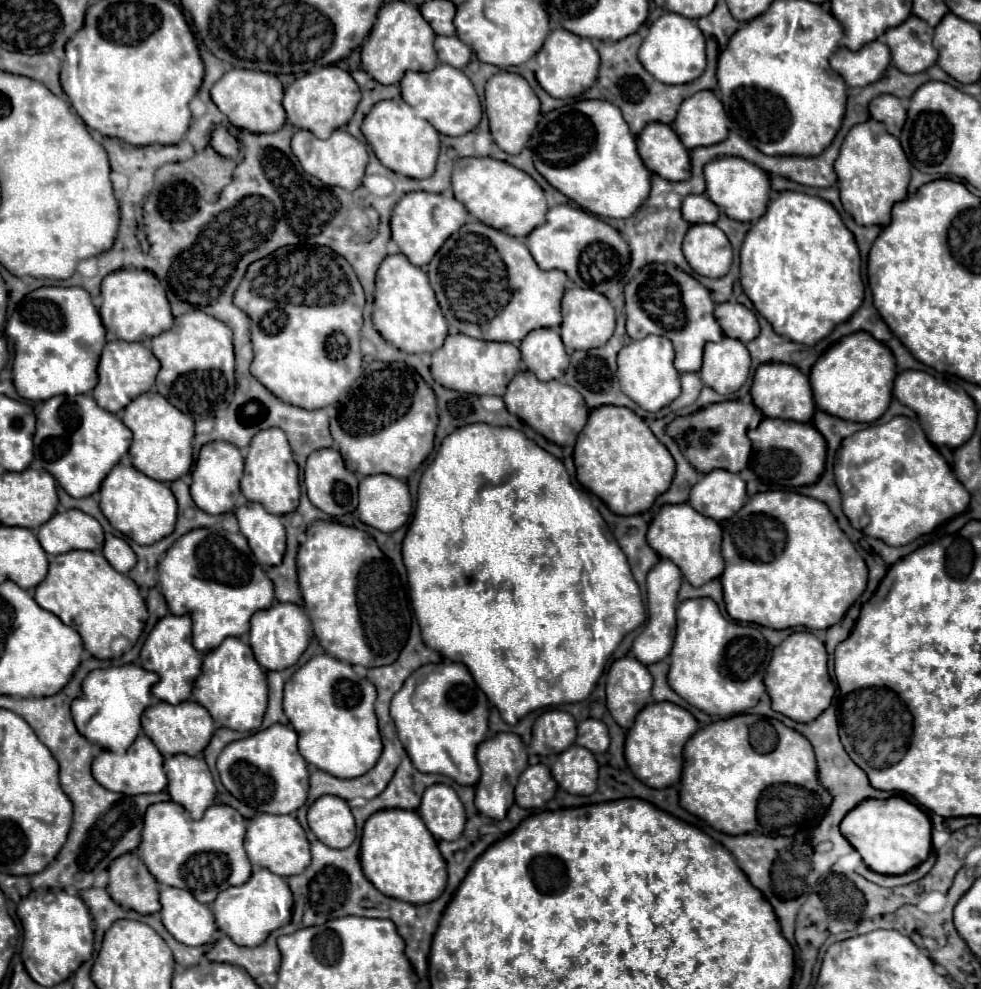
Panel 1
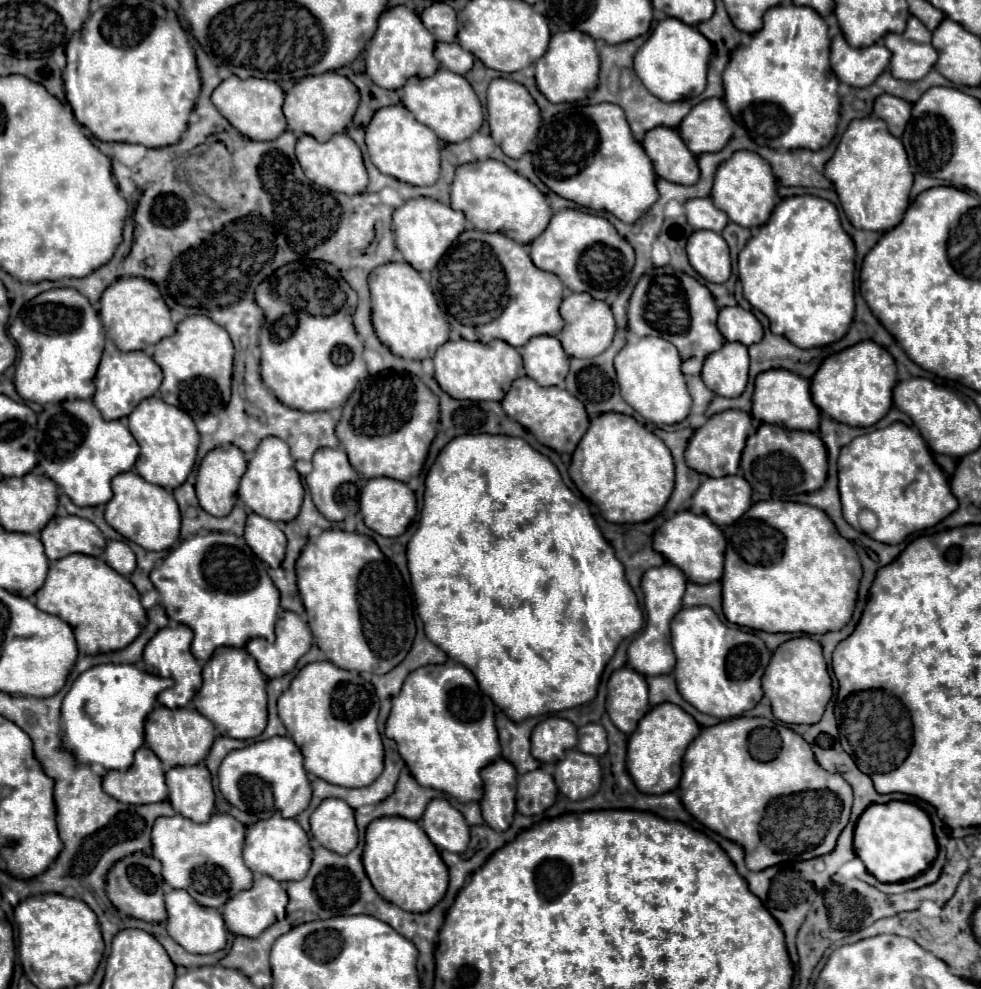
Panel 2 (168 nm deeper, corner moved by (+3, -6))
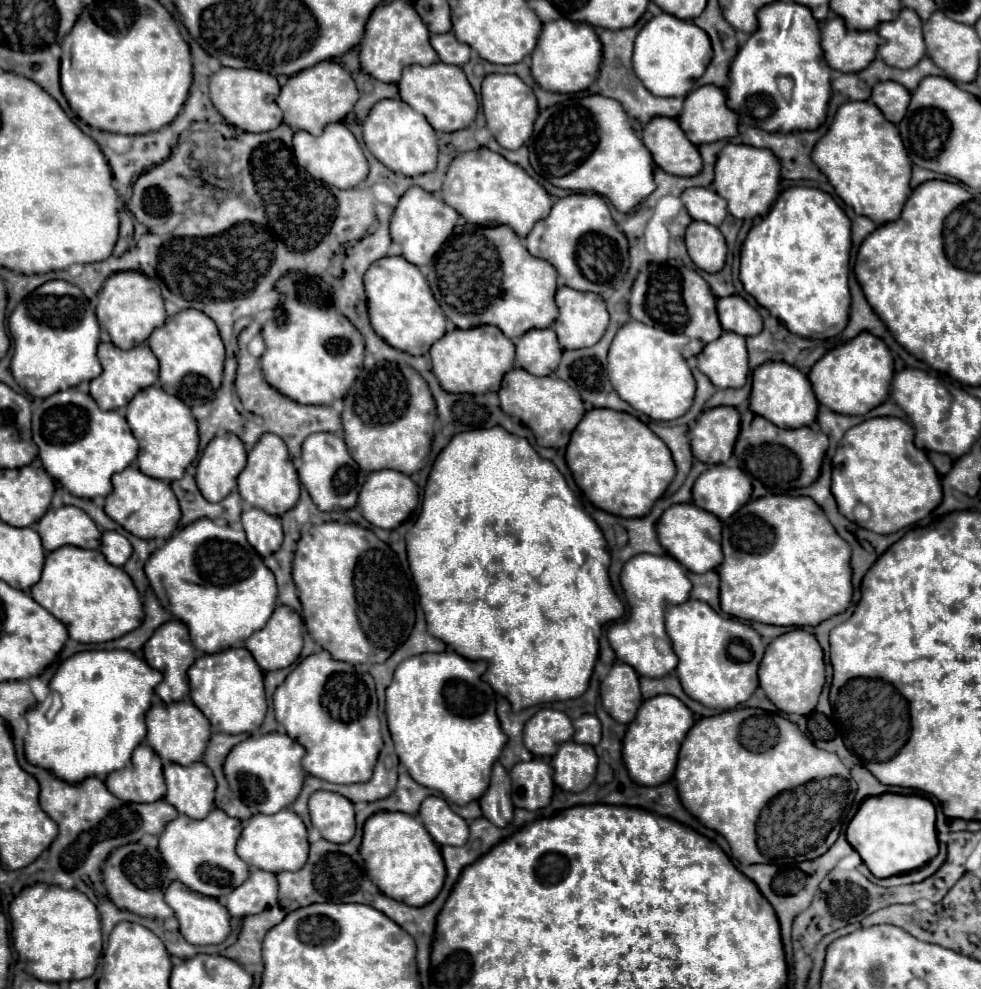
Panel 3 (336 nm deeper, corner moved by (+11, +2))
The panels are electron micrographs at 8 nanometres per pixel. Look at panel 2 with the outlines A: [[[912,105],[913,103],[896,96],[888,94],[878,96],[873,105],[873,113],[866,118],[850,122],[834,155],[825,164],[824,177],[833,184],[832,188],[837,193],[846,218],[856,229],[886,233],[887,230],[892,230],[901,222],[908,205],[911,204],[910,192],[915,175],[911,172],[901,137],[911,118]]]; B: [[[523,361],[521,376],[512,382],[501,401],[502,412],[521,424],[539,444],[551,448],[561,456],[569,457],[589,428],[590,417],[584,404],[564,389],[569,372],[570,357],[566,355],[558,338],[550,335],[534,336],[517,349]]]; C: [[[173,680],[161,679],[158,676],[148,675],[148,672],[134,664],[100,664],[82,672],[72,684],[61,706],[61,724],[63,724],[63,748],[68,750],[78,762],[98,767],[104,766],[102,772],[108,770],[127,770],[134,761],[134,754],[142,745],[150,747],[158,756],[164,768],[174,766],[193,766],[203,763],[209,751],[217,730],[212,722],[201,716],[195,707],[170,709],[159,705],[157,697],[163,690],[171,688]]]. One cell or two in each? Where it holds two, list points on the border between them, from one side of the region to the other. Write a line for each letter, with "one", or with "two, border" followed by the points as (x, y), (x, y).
A: two, border (872, 113), (876, 118), (883, 121), (886, 128), (893, 135), (900, 139)
B: two, border (523, 373), (541, 385), (563, 387)
C: two, border (157, 703), (144, 720), (145, 744)

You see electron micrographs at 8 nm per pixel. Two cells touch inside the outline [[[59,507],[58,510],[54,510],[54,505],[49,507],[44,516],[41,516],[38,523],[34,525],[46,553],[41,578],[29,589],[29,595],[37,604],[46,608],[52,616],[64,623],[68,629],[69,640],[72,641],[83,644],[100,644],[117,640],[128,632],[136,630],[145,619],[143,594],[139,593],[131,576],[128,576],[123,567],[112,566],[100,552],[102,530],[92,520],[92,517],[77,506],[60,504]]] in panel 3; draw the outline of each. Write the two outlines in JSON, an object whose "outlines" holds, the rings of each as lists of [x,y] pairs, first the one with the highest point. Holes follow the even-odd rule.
{"outlines":[[[[59,505],[58,510],[55,506],[49,507],[44,516],[40,517],[38,523],[34,525],[36,532],[40,535],[41,542],[46,552],[53,552],[60,547],[77,547],[83,549],[99,549],[101,546],[102,530],[92,520],[88,513],[77,506]]],[[[67,546],[53,552],[46,552],[41,578],[28,593],[37,604],[46,608],[52,616],[64,623],[68,629],[69,640],[83,644],[100,644],[117,640],[128,632],[136,630],[145,619],[143,594],[139,593],[131,576],[128,576],[123,567],[109,564],[99,549]]]]}

